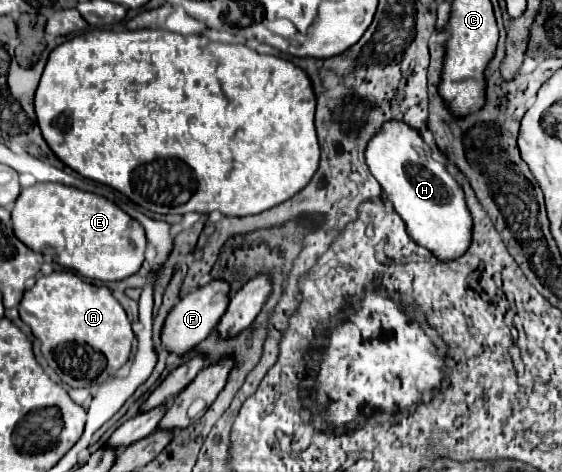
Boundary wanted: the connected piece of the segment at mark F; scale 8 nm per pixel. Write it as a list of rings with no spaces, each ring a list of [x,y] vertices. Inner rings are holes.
[[[212,280],[206,286],[180,298],[180,302],[168,314],[164,328],[162,328],[162,342],[166,344],[166,348],[178,354],[184,354],[196,348],[218,326],[220,318],[224,316],[228,308],[228,302],[230,302],[230,284],[224,280]]]

